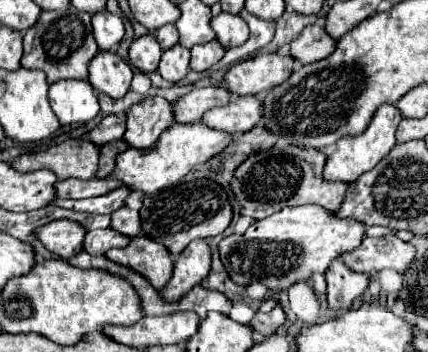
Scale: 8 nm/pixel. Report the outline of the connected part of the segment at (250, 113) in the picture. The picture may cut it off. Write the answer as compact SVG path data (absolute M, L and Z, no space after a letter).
M246 95L246 97L232 97L228 105L210 109L202 117L202 121L214 129L222 129L228 133L234 131L250 131L258 121L262 119L262 101L256 95Z

